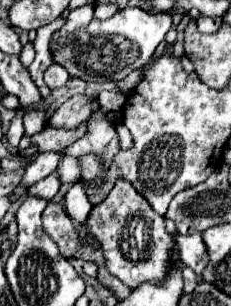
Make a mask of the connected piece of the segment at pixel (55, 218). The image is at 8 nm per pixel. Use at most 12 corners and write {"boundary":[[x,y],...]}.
{"boundary":[[48,203],[44,231],[66,259],[84,245],[62,203]]}

